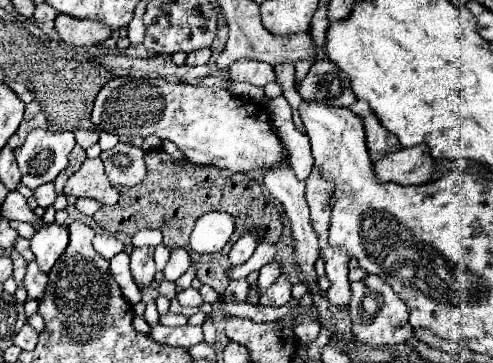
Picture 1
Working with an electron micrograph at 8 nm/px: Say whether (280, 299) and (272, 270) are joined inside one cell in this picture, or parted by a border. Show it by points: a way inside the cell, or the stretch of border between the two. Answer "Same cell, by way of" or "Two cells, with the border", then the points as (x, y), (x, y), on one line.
Two cells, with the border (260, 297), (268, 290), (268, 288), (270, 288), (272, 284), (274, 284), (274, 282), (276, 282), (276, 280), (283, 273)

